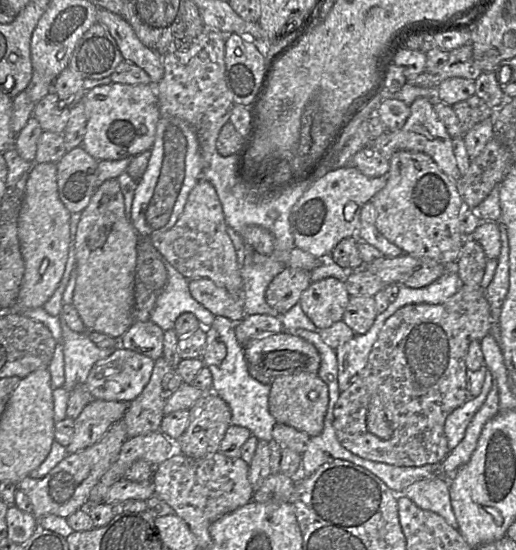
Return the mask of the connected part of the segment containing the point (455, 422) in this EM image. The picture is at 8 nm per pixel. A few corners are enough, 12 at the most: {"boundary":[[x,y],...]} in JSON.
{"boundary":[[488,371],[479,395],[446,419],[444,432],[453,450],[484,404],[493,384]]}

